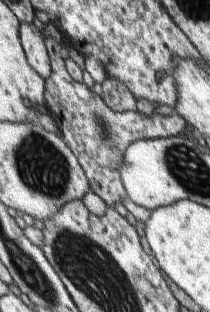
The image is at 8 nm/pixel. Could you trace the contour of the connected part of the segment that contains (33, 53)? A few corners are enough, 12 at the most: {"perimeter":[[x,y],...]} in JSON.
{"perimeter":[[22,23],[22,46],[30,66],[45,79],[51,73],[42,30]]}

